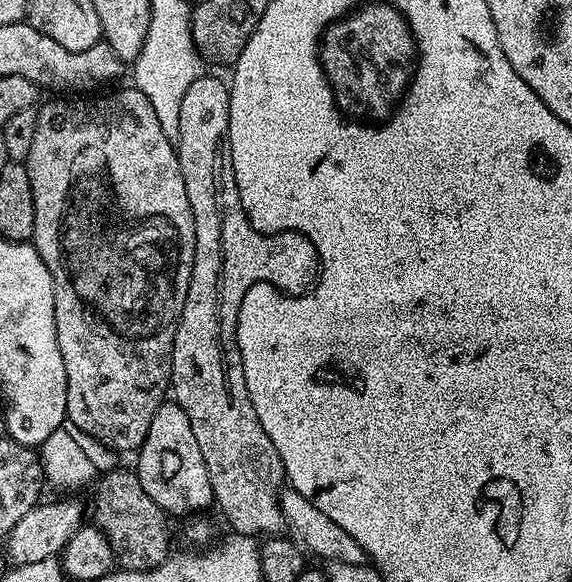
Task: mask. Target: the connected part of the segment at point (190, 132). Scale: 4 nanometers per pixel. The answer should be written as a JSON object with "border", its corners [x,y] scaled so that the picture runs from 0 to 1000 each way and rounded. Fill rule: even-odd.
{"border":[[[351,131],[325,155],[325,165],[318,168],[318,192],[311,199],[311,234],[306,242],[311,246],[311,270],[318,289],[318,309],[325,309],[325,337],[332,344],[332,357],[339,371],[339,405],[343,407],[343,424],[339,426],[339,454],[336,455],[336,473],[332,488],[325,502],[322,527],[315,538],[315,546],[308,552],[308,576],[301,593],[301,653],[297,658],[299,675],[304,689],[322,703],[325,715],[332,722],[332,735],[339,742],[339,756],[346,756],[346,771],[353,777],[353,790],[360,790],[360,811],[367,818],[367,838],[376,868],[385,868],[385,876],[392,881],[395,895],[406,902],[404,909],[416,918],[437,918],[442,921],[490,921],[498,916],[500,902],[495,887],[495,875],[490,869],[490,854],[500,835],[500,816],[497,799],[486,784],[486,770],[465,749],[458,729],[451,722],[451,708],[444,708],[444,694],[437,694],[437,680],[430,674],[430,646],[423,639],[423,612],[416,598],[413,582],[413,545],[423,522],[423,509],[453,485],[474,485],[477,488],[497,488],[505,485],[510,491],[531,491],[524,495],[544,495],[552,490],[552,481],[559,467],[559,438],[552,433],[552,419],[533,402],[516,399],[491,399],[486,402],[455,402],[434,383],[434,368],[423,357],[423,344],[416,337],[416,316],[409,302],[409,282],[406,280],[406,256],[399,246],[399,215],[402,213],[402,192],[399,191],[399,163],[402,148],[397,139],[385,134],[364,134]]]}

